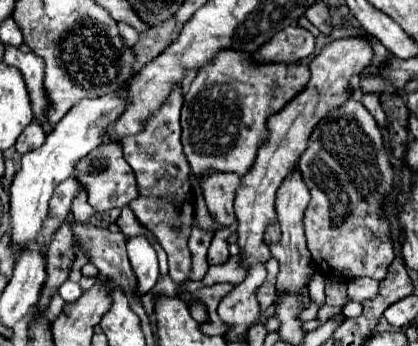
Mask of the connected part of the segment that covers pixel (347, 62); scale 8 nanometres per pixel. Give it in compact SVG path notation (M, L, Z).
M348 36L342 40L334 40L326 44L320 54L308 64L312 78L308 86L292 100L288 102L280 112L270 116L268 128L270 128L270 140L258 150L254 166L248 170L248 174L242 178L242 186L236 194L234 210L238 220L238 244L242 248L244 266L250 268L252 262L268 262L270 250L268 244L264 244L264 230L270 222L276 222L274 212L274 198L280 188L280 180L286 178L292 168L298 166L300 154L308 146L308 138L312 128L324 114L334 110L336 106L342 106L348 100L348 82L350 76L360 74L364 68L370 66L374 56L374 50L370 42L364 36Z

